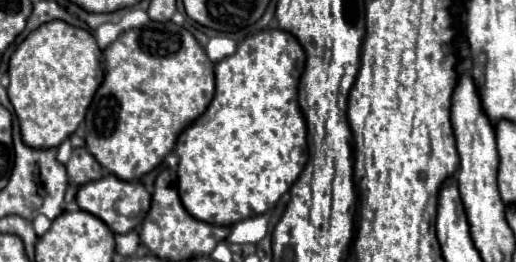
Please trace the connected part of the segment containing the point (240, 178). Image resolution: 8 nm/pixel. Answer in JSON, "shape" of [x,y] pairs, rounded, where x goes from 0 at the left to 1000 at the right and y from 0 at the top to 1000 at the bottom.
{"shape":[[[502,118],[459,179],[455,210],[417,248],[417,370],[405,416],[355,492],[339,546],[347,599],[347,752],[362,813],[386,844],[448,866],[471,836],[521,813],[545,744],[576,691],[595,622],[591,454],[576,393],[576,324],[591,248],[591,195],[552,118]]]}

